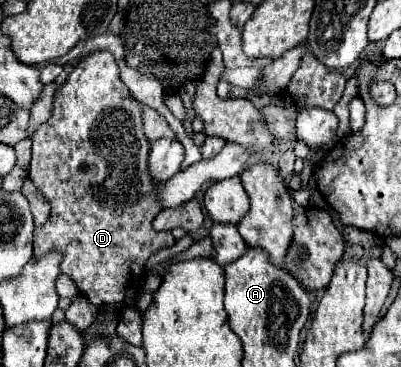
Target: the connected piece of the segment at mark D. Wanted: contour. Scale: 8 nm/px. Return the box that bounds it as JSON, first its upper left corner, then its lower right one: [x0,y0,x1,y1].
[30,52,176,310]

